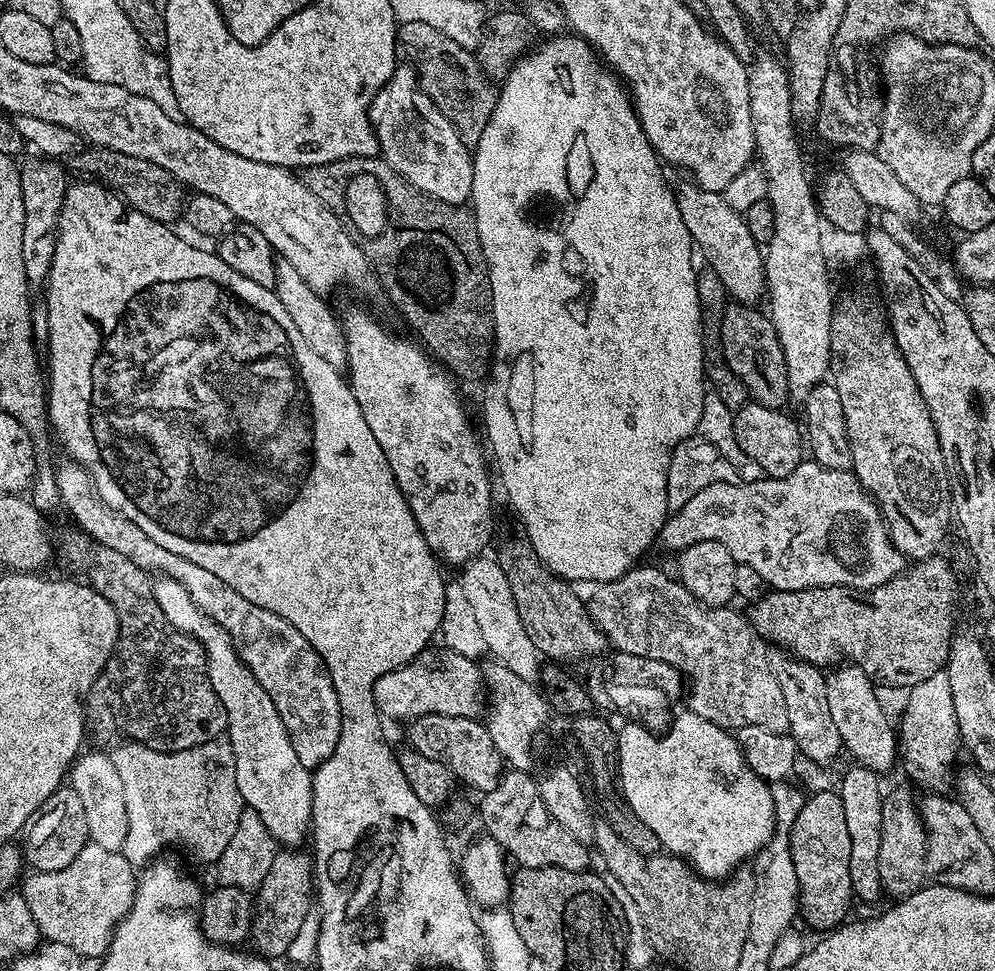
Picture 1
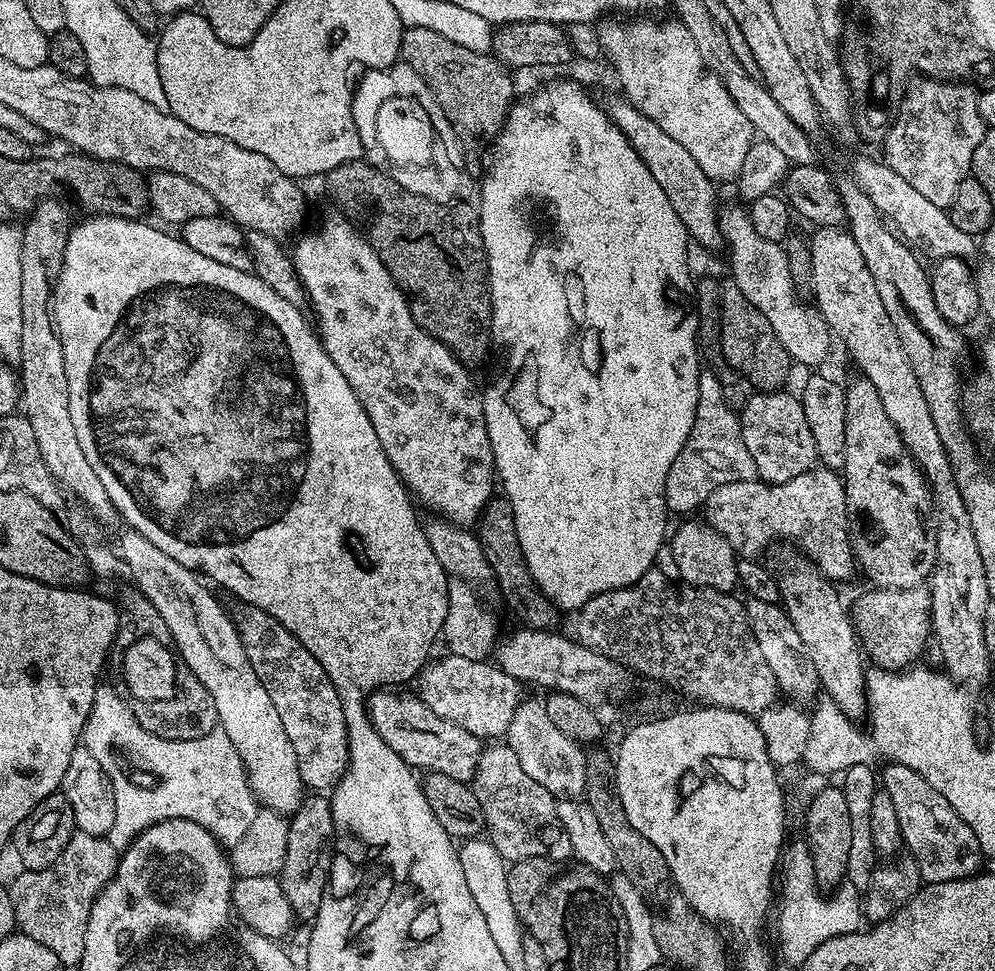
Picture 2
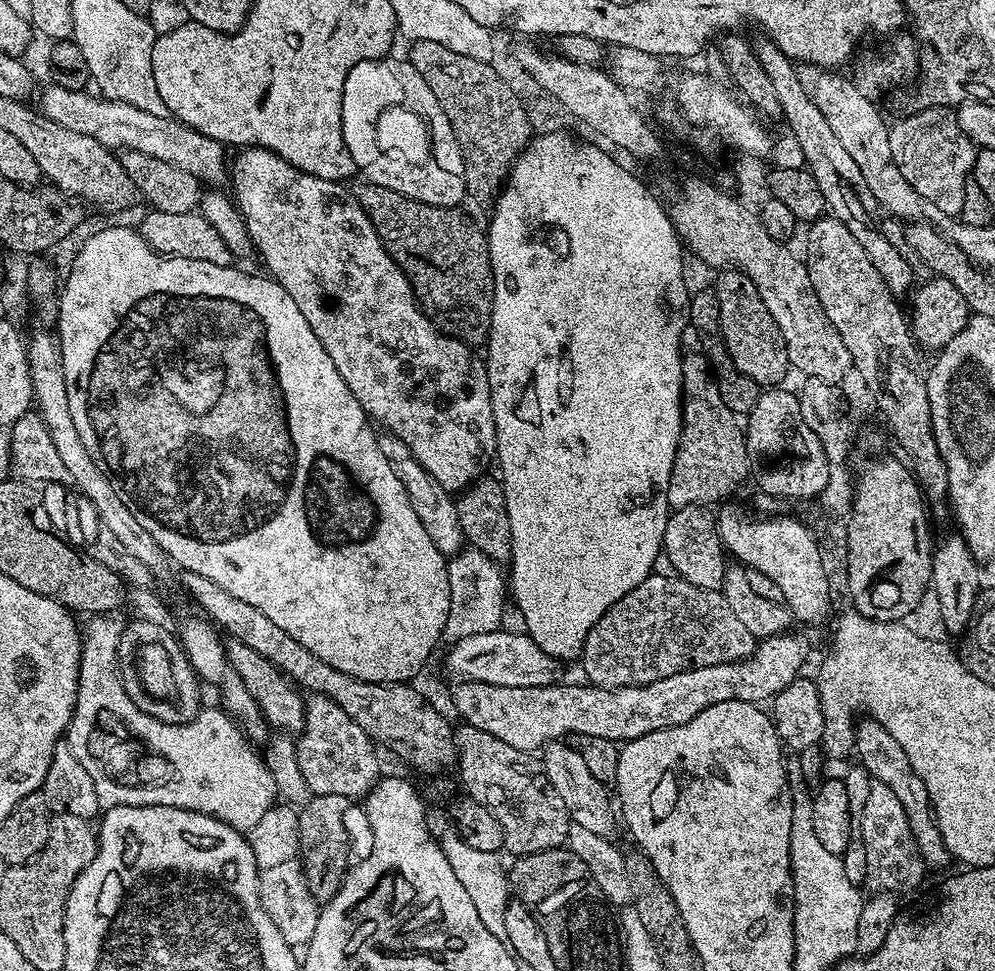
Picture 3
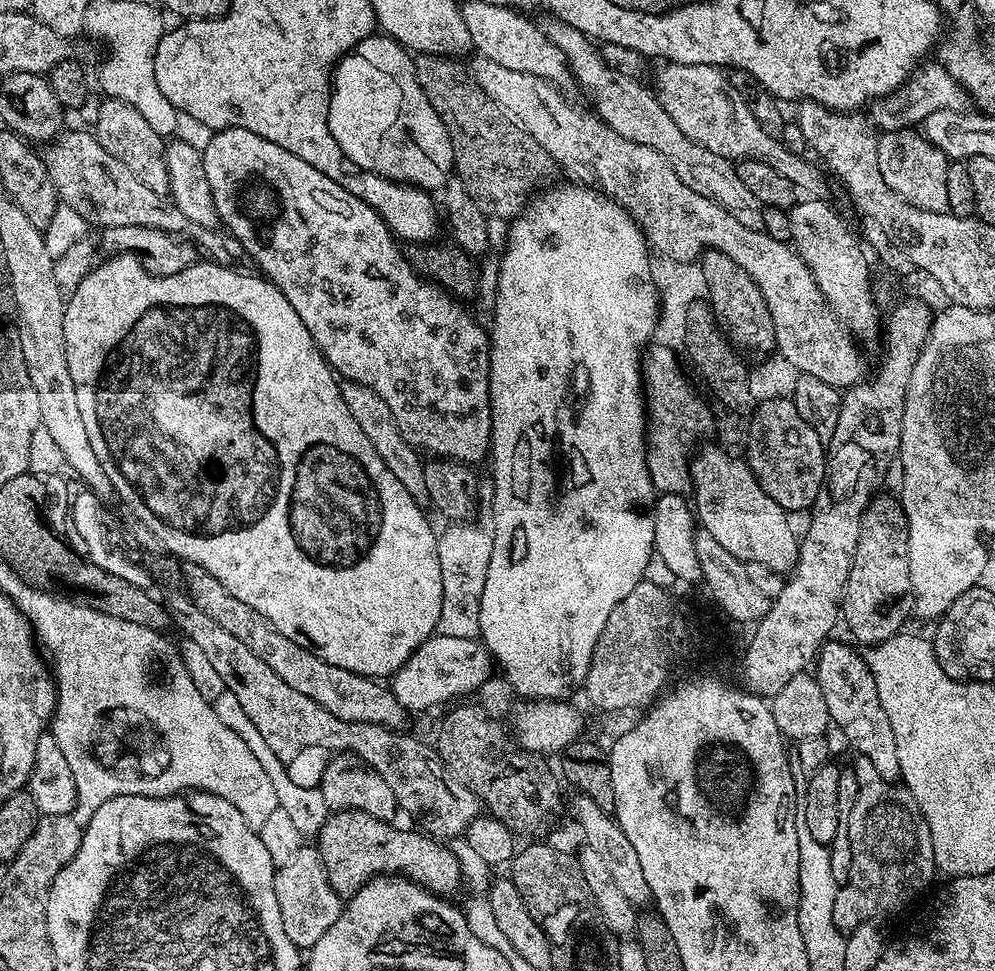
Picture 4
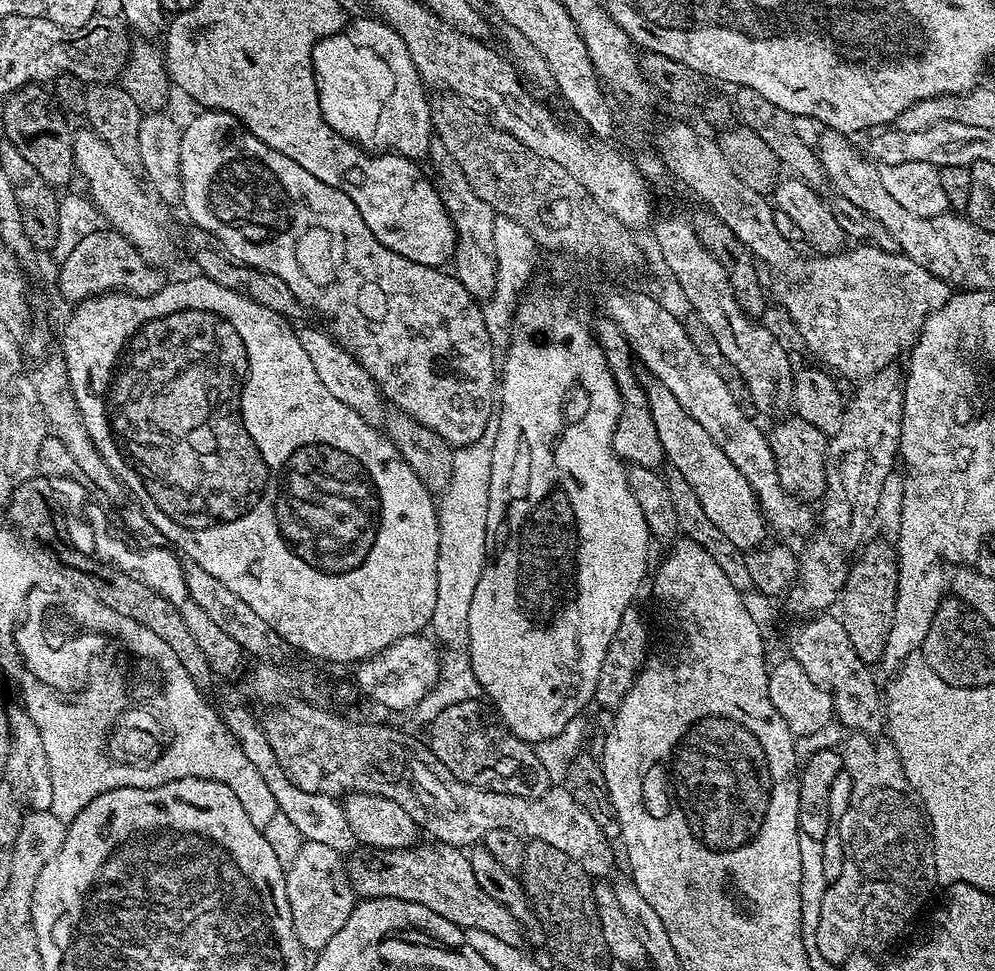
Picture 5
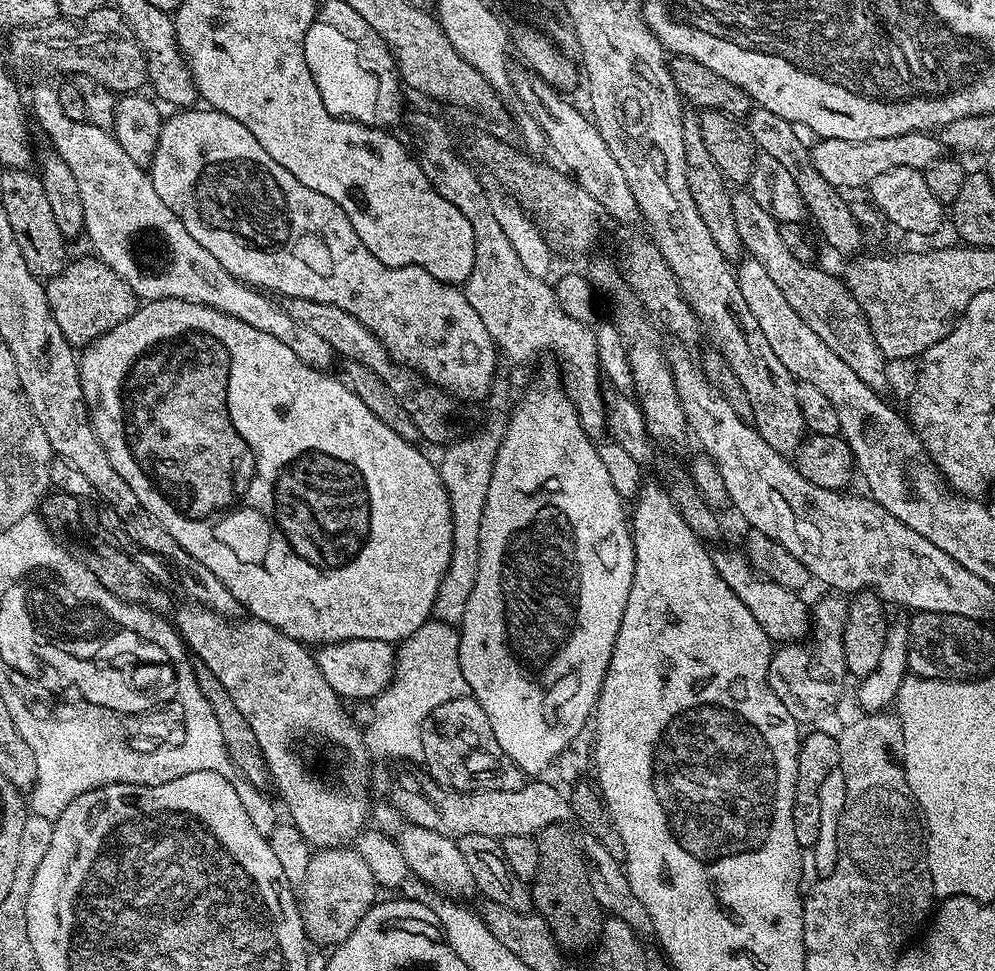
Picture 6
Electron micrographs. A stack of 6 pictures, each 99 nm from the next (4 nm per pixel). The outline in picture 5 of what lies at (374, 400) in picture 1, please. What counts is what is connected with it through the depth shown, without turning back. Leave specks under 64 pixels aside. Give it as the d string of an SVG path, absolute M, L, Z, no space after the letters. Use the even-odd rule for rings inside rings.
M204 110L199 114L201 116L194 117L188 125L185 123L180 133L182 138L180 200L182 205L184 204L185 214L193 220L191 223L210 233L216 239L217 245L233 260L282 278L282 282L286 282L286 286L294 290L294 298L298 298L298 302L304 305L309 313L317 312L325 320L323 323L332 339L358 361L362 370L370 374L370 378L374 378L374 382L380 387L381 397L395 411L410 414L410 418L434 430L434 434L442 437L447 444L459 446L476 442L493 419L494 393L498 388L498 364L492 358L490 334L486 334L486 322L482 322L481 305L477 297L471 296L466 286L462 286L462 282L458 282L451 271L444 268L427 268L418 262L410 262L410 258L402 258L402 254L394 254L394 250L382 246L382 242L378 242L378 238L370 234L370 226L362 222L362 214L358 214L358 206L354 206L354 202L350 202L350 198L346 198L342 190L334 190L334 186L326 186L326 182L302 170L298 162L286 158L286 154L278 154L278 150L266 146L266 142L262 142L253 132L249 132L238 118L225 112L211 110Z

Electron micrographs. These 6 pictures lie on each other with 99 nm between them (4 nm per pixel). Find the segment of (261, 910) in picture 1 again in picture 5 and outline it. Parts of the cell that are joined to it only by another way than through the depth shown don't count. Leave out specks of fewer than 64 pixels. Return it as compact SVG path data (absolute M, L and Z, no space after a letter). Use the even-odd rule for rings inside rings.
M422 844L411 848L360 850L364 852L357 856L349 855L346 867L357 897L370 900L398 898L414 902L418 906L426 906L426 910L434 910L434 914L446 918L446 922L454 922L454 926L465 930L486 930L486 934L502 938L506 946L520 948L525 943L523 928L510 910L502 906L502 902L490 898L490 894L478 886L474 866L470 866L468 861L468 852L451 844Z

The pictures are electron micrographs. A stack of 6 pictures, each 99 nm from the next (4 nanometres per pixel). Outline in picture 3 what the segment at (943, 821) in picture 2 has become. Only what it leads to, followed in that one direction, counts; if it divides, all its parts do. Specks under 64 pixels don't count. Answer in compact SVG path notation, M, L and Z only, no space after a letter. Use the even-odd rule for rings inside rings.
M864 718L864 721L861 724L857 723L854 728L854 756L860 759L857 760L859 767L866 769L875 783L884 784L890 790L894 790L894 798L902 802L902 810L908 819L908 828L912 831L916 848L920 851L925 865L932 869L944 868L950 864L950 857L944 848L936 817L932 814L932 803L928 801L924 783L912 771L902 746L898 746L898 742L894 742L894 738L890 738L888 731L876 720Z

